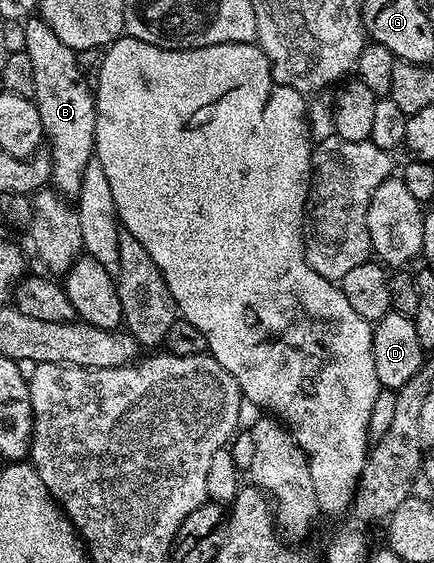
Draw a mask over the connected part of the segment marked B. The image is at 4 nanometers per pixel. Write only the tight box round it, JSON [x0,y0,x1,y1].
[21,18,95,198]

